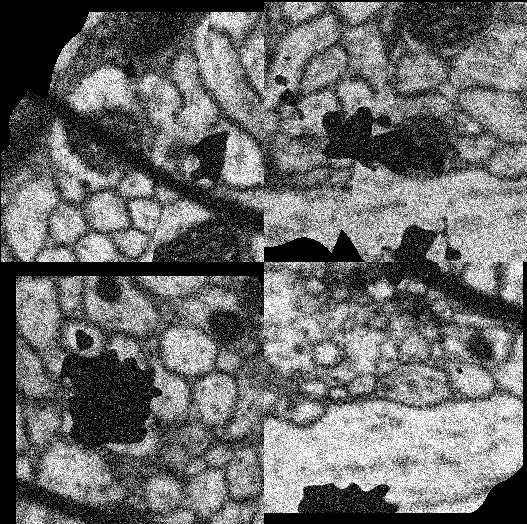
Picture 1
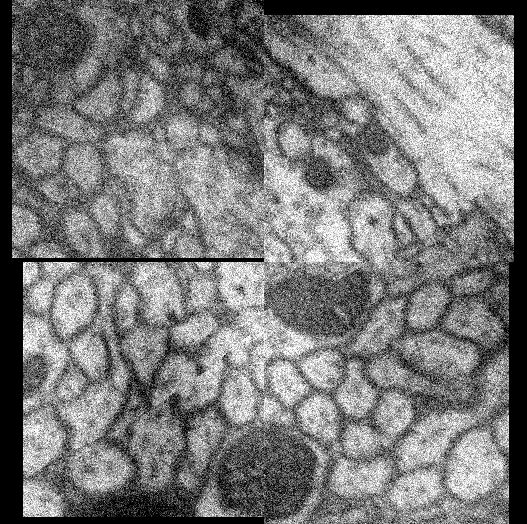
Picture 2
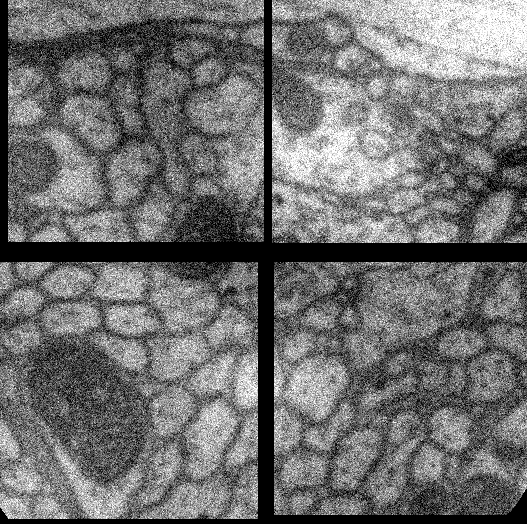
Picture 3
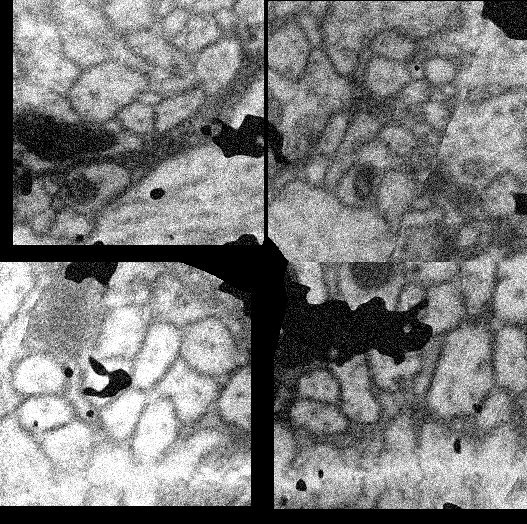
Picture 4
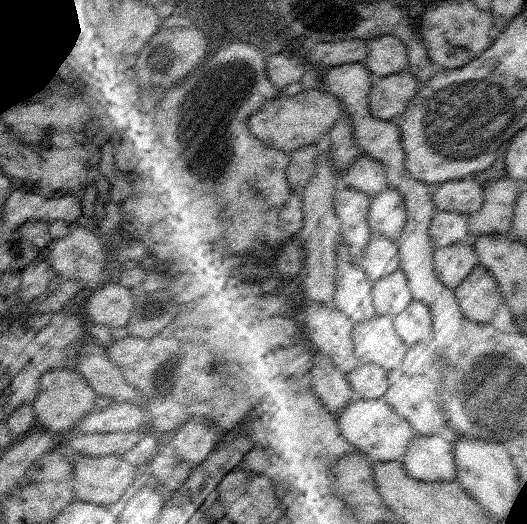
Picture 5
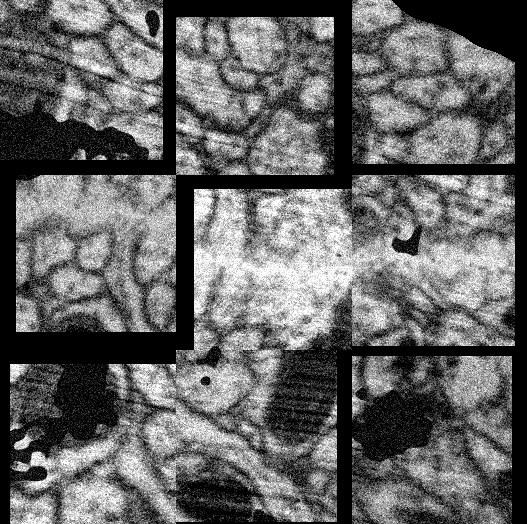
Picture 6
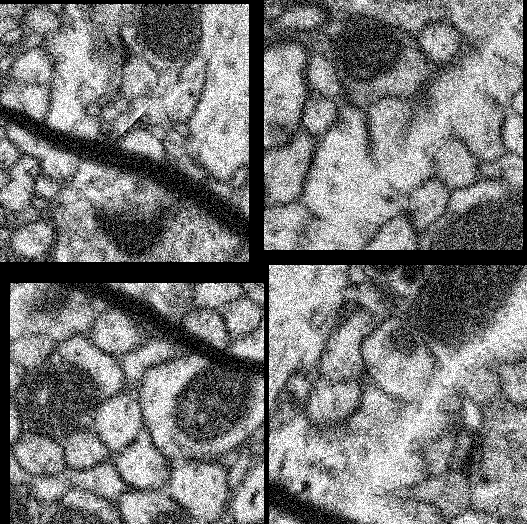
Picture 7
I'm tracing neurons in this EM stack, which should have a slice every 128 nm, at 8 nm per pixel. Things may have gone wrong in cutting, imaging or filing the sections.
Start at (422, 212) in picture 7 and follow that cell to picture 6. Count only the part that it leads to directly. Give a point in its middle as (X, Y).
(89, 58)

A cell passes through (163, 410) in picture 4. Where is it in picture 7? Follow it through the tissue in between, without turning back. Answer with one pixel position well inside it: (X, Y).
(143, 467)

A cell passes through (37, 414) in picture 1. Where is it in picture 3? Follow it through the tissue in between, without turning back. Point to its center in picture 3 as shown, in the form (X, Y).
(278, 431)

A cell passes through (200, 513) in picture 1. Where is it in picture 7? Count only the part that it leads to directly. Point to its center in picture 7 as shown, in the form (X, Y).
(60, 161)

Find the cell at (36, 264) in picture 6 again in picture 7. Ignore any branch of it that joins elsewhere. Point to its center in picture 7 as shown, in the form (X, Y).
(518, 173)

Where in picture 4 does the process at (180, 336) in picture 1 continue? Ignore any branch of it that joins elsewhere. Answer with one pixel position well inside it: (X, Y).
(319, 386)

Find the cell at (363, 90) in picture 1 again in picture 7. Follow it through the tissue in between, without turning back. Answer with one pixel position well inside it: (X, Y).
(116, 333)

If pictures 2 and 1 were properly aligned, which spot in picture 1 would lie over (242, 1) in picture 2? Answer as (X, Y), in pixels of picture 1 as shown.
(471, 397)

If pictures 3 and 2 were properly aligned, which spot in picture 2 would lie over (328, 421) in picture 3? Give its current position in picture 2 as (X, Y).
(112, 317)

